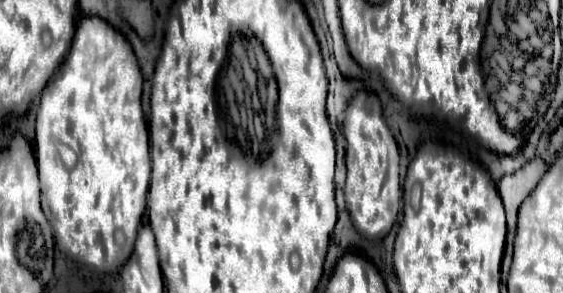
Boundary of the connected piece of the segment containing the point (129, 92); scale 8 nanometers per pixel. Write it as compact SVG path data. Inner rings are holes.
M85 17L77 25L67 59L43 89L37 111L35 159L41 183L41 207L53 227L55 245L73 261L103 273L119 271L133 253L147 205L151 161L149 133L141 106L141 85L143 77L127 39L103 19ZM63 147L75 153L73 165L65 165Z

